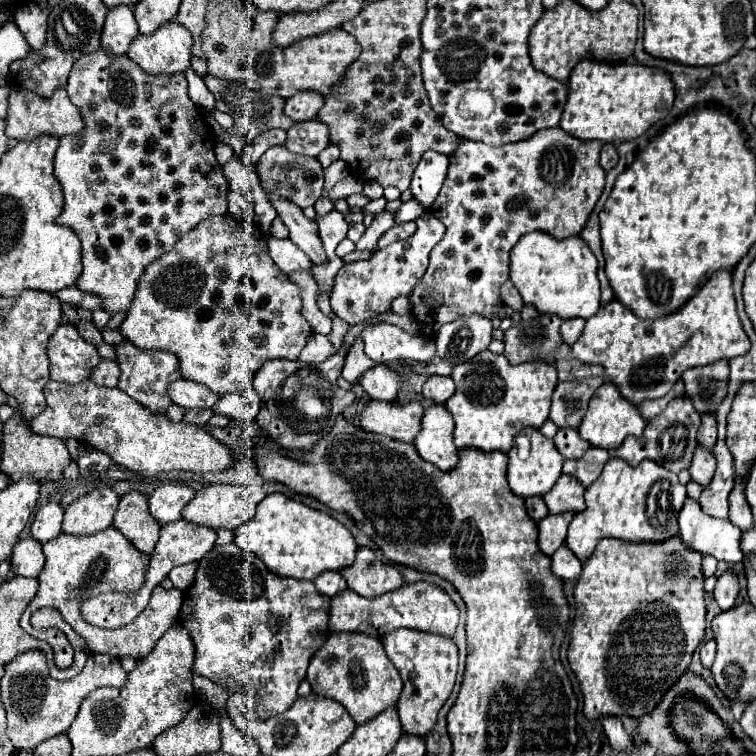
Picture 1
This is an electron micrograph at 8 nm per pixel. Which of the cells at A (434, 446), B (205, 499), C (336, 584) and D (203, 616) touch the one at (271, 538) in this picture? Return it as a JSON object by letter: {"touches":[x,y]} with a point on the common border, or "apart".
{"A":"apart","B":{"touches":[248,520]},"C":{"touches":[324,572]},"D":{"touches":[268,567]}}

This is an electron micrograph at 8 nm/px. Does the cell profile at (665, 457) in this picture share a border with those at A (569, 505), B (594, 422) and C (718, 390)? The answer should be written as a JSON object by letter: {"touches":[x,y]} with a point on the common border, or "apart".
{"A":"apart","B":{"touches":[632,436]},"C":{"touches":[692,404]}}

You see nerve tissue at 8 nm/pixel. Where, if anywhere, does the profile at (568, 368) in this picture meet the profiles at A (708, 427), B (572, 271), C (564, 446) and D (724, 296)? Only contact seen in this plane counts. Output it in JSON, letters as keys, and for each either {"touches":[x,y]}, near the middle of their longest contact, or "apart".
{"A":"apart","B":{"touches":[542,314]},"C":"apart","D":{"touches":[586,363]}}

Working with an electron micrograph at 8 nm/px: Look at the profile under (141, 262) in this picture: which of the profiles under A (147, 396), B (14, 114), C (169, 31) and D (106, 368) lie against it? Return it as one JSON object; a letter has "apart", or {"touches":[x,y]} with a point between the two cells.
{"A":"apart","B":{"touches":[79,112]},"C":{"touches":[149,73]},"D":"apart"}

